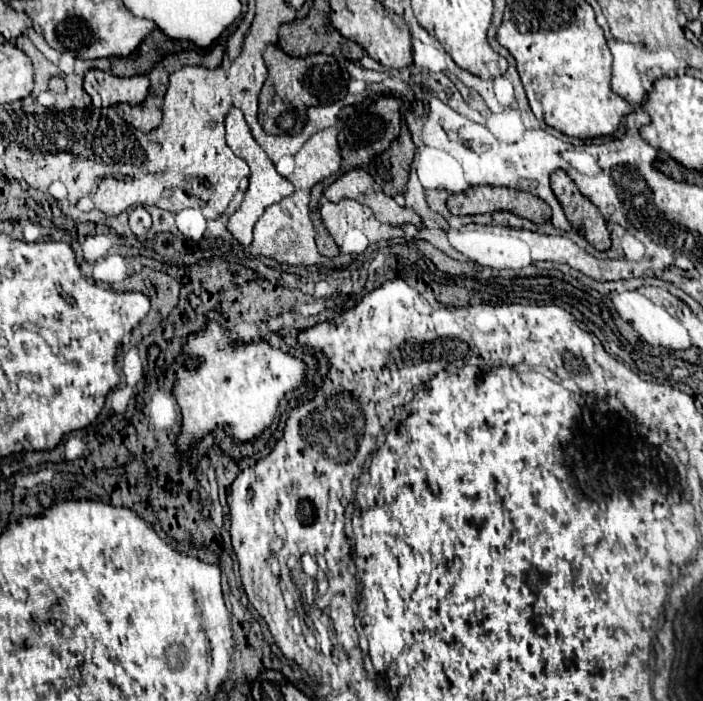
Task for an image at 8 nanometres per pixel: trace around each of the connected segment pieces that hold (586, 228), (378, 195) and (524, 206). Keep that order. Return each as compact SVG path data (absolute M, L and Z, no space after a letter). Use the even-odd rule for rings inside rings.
M556 170L550 176L550 186L554 196L562 204L568 222L578 230L578 234L596 250L606 252L610 248L610 234L606 230L606 220L602 218L598 208L580 194L576 184L564 170Z
M354 168L350 172L342 174L338 180L334 180L324 190L324 196L330 202L338 202L342 198L356 200L356 202L368 206L374 212L374 216L384 224L400 226L400 224L410 222L410 224L422 228L420 216L408 206L398 206L390 196L386 196L382 192L382 188L372 180L372 176L368 172L364 172L362 168Z
M494 186L468 188L466 192L452 194L446 204L454 216L508 210L534 224L544 224L552 216L550 206L544 200L528 192L518 192L510 188L494 188Z

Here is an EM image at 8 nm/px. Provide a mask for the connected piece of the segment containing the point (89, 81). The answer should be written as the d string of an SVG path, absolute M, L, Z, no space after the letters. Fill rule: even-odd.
M91 69L85 73L83 88L92 97L98 94L102 101L102 107L108 108L120 102L126 104L138 104L148 94L148 76L130 76L130 78L118 78L110 73Z

